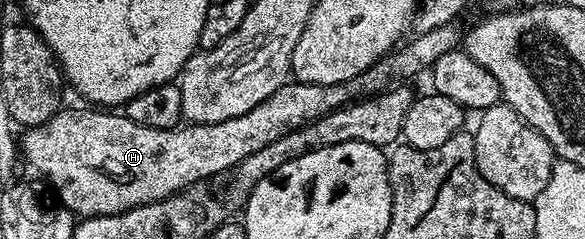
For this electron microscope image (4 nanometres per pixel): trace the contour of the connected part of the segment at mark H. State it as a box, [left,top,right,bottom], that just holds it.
[22,23,461,218]

